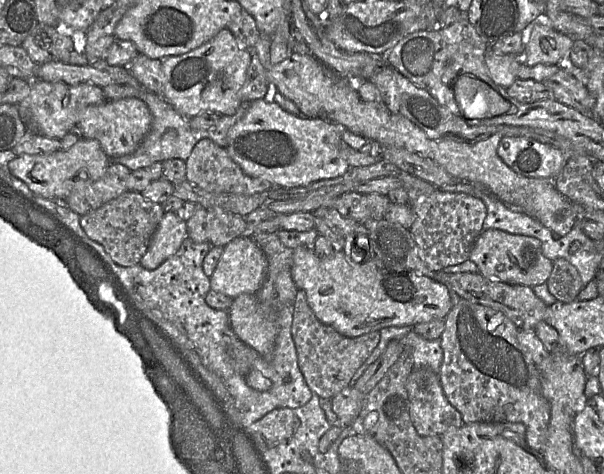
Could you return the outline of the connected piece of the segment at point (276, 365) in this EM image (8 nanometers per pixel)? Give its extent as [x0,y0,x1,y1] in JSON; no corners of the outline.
[109,238,313,429]

